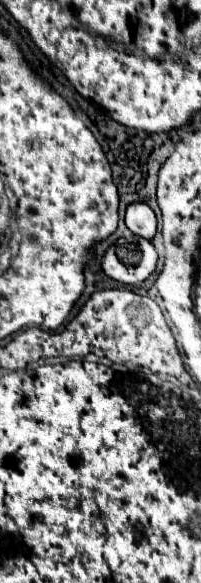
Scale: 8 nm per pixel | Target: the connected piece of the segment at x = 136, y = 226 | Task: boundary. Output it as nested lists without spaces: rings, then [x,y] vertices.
[[[135,202],[135,204],[127,206],[125,224],[133,234],[143,236],[147,240],[151,240],[155,236],[155,228],[157,228],[155,214],[145,202]]]

